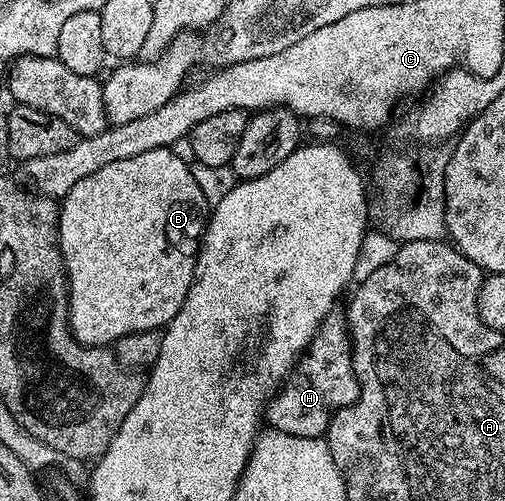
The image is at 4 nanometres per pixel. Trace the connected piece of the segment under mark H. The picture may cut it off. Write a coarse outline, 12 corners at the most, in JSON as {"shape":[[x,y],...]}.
{"shape":[[324,318],[267,424],[324,437],[360,385],[345,318]]}

